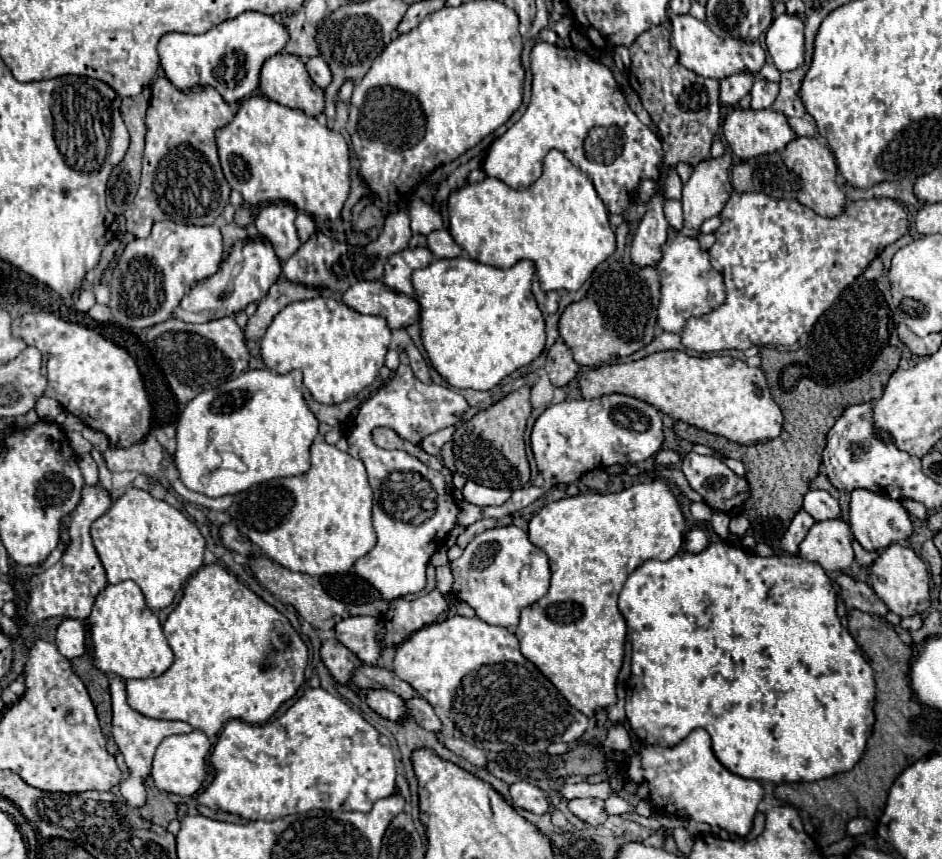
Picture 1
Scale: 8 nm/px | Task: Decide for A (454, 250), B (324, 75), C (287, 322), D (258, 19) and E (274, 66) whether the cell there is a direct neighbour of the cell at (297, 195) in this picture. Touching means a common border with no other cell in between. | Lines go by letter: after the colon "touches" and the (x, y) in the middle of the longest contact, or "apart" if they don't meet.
A: apart
B: apart
C: apart
D: touches (246, 98)
E: touches (286, 106)

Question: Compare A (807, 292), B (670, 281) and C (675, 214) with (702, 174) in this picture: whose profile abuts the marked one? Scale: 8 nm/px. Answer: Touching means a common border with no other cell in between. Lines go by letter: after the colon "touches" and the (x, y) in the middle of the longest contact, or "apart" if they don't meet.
A: touches (726, 202)
B: touches (686, 236)
C: touches (682, 214)

